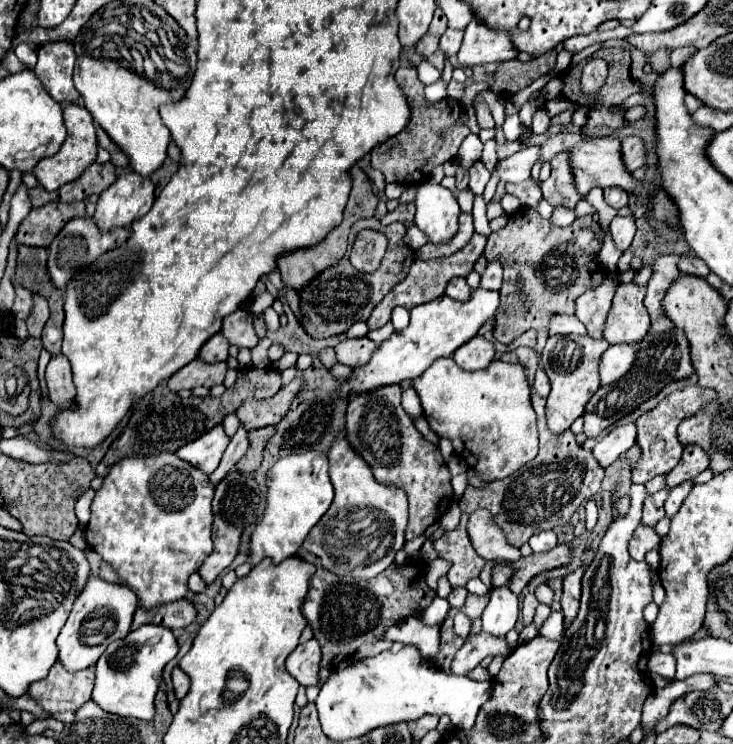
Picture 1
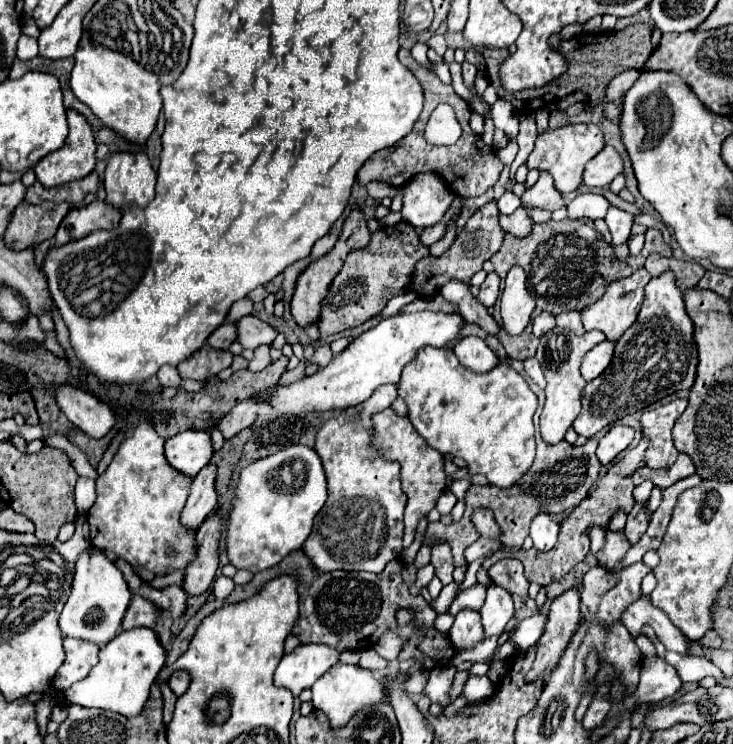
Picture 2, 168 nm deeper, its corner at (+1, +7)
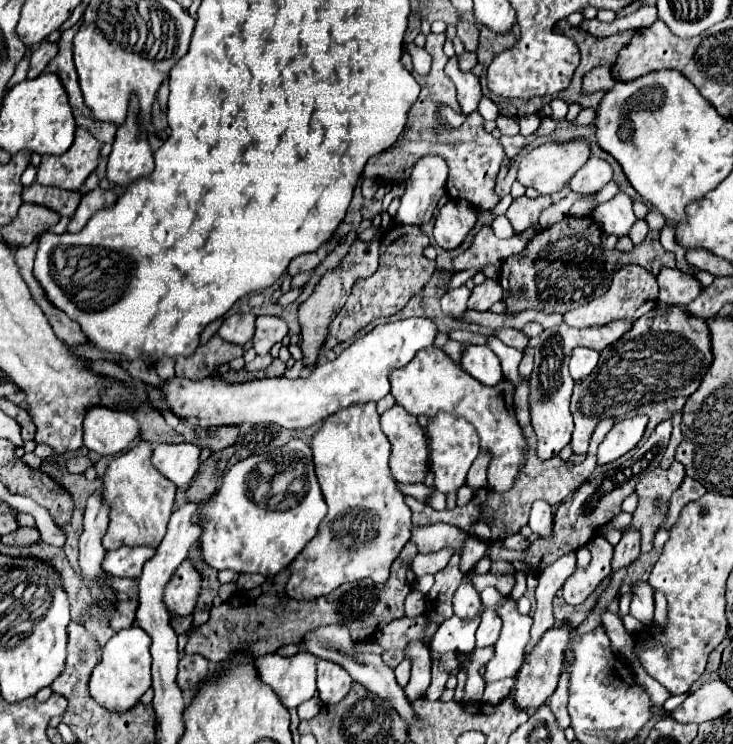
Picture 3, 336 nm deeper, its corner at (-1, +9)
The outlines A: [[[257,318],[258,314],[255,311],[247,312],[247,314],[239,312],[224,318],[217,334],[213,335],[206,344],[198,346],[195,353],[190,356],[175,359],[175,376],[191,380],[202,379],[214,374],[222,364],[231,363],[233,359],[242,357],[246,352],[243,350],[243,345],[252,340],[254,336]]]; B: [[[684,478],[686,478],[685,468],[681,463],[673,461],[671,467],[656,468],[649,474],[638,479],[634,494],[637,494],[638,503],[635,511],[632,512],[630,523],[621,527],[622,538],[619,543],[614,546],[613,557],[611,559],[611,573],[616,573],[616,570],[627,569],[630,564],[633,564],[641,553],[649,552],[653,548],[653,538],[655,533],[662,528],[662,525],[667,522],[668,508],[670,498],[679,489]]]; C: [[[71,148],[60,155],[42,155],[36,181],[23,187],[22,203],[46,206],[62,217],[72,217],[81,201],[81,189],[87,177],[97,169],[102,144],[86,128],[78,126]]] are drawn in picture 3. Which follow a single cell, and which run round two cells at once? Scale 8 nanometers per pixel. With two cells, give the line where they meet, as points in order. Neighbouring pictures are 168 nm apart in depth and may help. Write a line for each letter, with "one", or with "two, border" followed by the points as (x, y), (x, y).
A: two, border (217, 334), (227, 341), (242, 346)
B: two, border (622, 533), (631, 528), (635, 531), (638, 534), (639, 549), (642, 552)
C: two, border (35, 181), (45, 185), (80, 191)

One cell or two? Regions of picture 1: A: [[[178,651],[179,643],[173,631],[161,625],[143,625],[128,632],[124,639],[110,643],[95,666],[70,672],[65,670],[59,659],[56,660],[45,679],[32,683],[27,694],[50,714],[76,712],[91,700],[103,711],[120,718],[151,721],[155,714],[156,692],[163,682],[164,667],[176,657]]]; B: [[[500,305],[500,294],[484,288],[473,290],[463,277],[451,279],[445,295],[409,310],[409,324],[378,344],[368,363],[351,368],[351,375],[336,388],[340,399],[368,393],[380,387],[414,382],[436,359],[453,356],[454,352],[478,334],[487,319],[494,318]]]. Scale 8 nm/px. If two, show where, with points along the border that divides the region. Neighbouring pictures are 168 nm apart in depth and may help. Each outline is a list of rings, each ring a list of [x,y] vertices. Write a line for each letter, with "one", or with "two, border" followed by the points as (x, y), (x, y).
A: two, border (95, 666), (94, 683), (91, 699)
B: two, border (472, 289), (469, 298), (463, 302), (455, 300), (447, 294), (445, 295)

